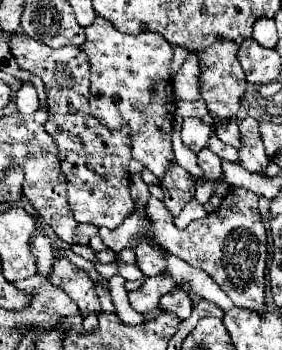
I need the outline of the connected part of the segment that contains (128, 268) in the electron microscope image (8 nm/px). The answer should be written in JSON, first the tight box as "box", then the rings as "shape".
{"box":[115,257,143,279],"shape":[[[117,257],[115,261],[117,261],[117,269],[119,269],[119,275],[121,275],[123,279],[143,279],[143,277],[139,275],[139,269],[137,269],[135,265],[127,265],[127,263],[121,263],[121,261],[119,261],[119,257]]]}

